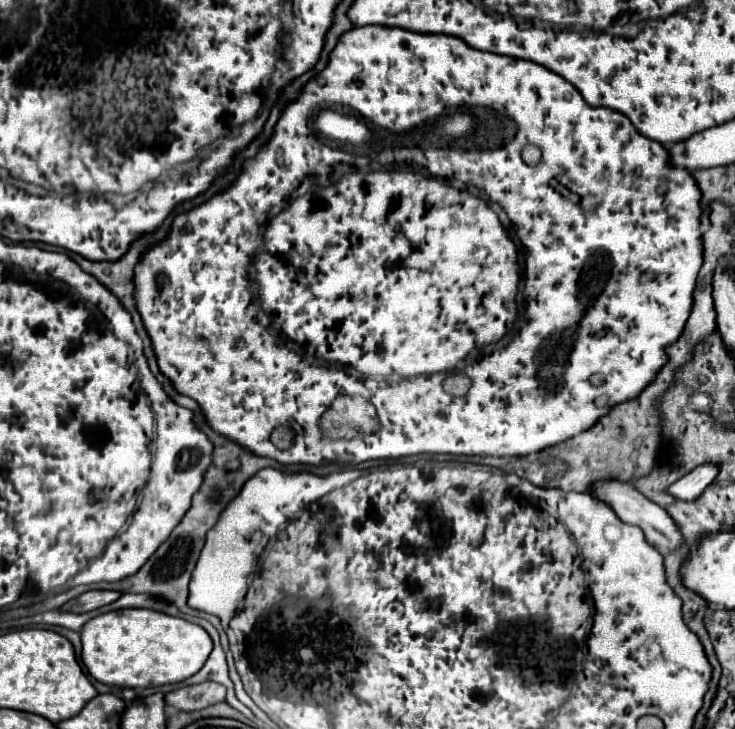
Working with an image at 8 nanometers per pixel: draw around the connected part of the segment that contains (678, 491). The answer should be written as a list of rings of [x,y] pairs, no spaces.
[[[712,463],[700,465],[694,471],[690,471],[688,475],[680,477],[676,483],[672,483],[670,487],[666,487],[666,493],[672,495],[678,501],[694,501],[696,497],[700,497],[700,493],[716,479],[718,475],[718,467]]]

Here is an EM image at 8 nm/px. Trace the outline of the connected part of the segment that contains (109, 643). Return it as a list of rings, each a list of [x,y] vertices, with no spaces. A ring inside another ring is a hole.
[[[122,609],[90,619],[82,629],[82,661],[88,673],[114,687],[172,685],[198,673],[212,651],[210,635],[196,623],[152,609]]]

